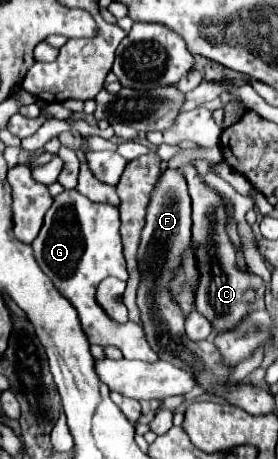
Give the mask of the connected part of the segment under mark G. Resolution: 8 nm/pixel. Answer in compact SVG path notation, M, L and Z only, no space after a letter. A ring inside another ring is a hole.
M75 189L63 191L55 197L51 209L45 215L45 223L39 231L39 237L31 245L43 273L49 275L49 279L53 279L53 285L61 291L61 295L65 295L79 311L81 325L83 331L87 333L89 343L97 343L101 347L115 345L123 351L125 359L141 359L147 363L155 363L159 361L159 357L149 347L143 329L131 321L117 327L117 323L113 323L113 319L109 319L105 311L101 311L101 307L97 307L95 303L95 291L101 279L115 276L127 281L129 278L123 259L119 227L121 219L115 207L109 207L105 203L93 203Z

